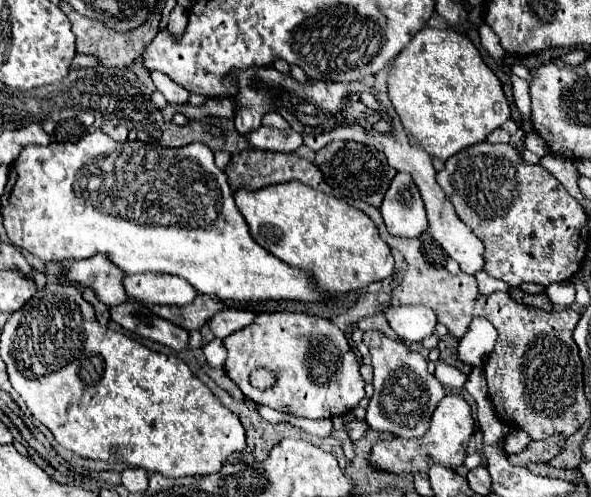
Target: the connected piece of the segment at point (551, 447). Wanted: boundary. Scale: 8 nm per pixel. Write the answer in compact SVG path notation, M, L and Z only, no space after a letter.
M553 435L543 441L531 441L521 453L509 455L511 463L515 465L529 465L529 463L547 463L557 457L565 449L563 435Z

